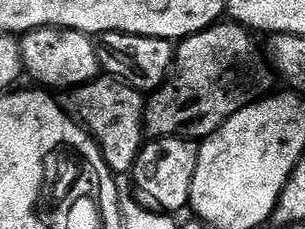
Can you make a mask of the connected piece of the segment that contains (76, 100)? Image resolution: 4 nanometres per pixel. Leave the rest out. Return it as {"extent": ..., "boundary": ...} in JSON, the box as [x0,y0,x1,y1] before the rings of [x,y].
{"extent":[68,75,147,175],"boundary":[[[102,75],[96,81],[89,81],[86,85],[77,86],[68,94],[68,97],[68,112],[84,126],[89,136],[101,146],[101,154],[109,170],[114,175],[132,174],[133,165],[137,162],[137,157],[141,153],[141,146],[147,137],[145,132],[145,106],[147,101],[142,90],[134,89],[128,81],[116,75],[110,75],[110,77]]]}

